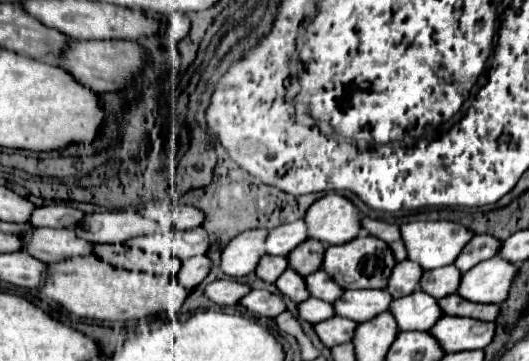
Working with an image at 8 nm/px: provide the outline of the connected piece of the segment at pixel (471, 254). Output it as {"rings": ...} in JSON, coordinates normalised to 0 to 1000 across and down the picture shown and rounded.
{"rings":[[[898,654],[879,687],[875,698],[868,704],[868,715],[860,720],[860,737],[871,748],[871,753],[883,753],[890,748],[898,731],[928,715],[928,709],[940,709],[943,704],[943,687],[947,687],[947,665],[932,659],[932,654]]]}

